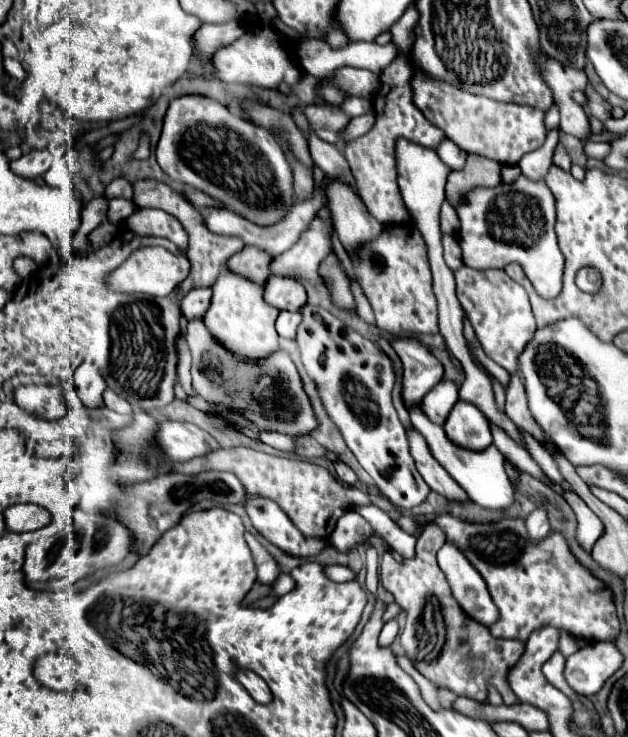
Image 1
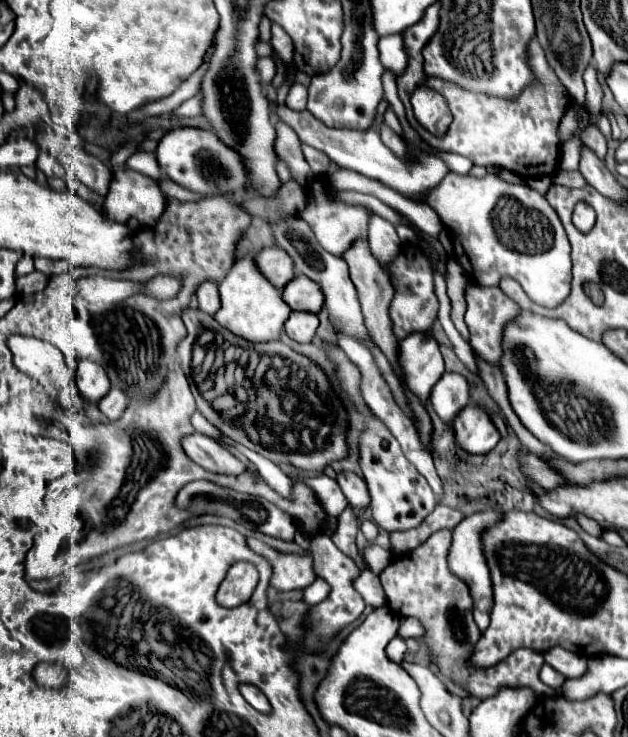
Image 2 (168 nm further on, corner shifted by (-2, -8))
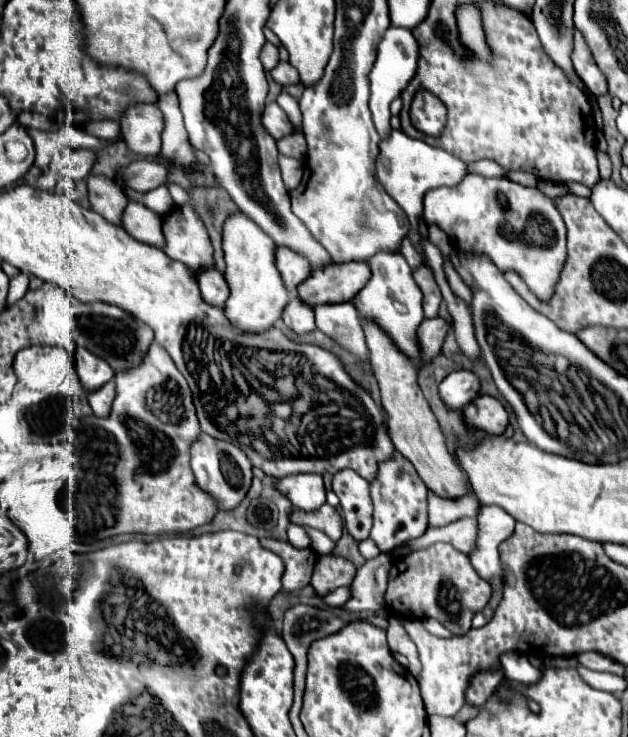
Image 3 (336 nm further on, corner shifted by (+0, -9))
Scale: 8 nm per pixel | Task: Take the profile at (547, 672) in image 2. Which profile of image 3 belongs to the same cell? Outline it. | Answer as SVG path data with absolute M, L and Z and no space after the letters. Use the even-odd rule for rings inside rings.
M506 652L500 656L500 662L502 662L508 678L516 678L520 682L534 682L536 678L540 678L540 670L534 668L524 654Z

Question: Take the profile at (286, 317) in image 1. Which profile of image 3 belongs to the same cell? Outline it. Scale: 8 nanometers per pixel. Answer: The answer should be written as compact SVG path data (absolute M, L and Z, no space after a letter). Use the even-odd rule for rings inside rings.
M294 296L288 306L284 308L284 314L282 314L284 322L288 328L292 328L296 334L306 334L306 332L312 332L316 326L314 326L314 314L312 314L312 306L302 302L298 296Z

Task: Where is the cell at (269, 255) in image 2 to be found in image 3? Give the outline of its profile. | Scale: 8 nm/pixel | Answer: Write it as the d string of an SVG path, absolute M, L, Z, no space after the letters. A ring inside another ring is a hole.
M280 246L276 250L276 266L278 266L282 280L284 280L290 294L294 294L298 284L302 284L312 274L310 262L302 254L288 250L286 246Z

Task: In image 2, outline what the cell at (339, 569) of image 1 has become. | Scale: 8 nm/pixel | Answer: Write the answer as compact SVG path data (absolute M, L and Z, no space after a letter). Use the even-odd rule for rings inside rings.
M364 569L354 581L354 589L366 599L368 605L372 605L372 607L386 605L386 599L384 599L384 593L382 593L382 585L378 581L378 575L374 575L372 571Z

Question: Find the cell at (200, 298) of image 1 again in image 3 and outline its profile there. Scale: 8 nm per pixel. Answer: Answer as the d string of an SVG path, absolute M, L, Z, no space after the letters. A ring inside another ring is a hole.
M206 270L204 274L200 274L200 292L202 298L214 306L224 306L230 294L230 288L224 280L224 274L218 270Z

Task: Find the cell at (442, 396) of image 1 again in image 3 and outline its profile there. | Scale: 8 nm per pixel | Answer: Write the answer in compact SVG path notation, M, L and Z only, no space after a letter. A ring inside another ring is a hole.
M456 370L440 384L442 400L452 408L468 406L480 394L480 380L470 370Z

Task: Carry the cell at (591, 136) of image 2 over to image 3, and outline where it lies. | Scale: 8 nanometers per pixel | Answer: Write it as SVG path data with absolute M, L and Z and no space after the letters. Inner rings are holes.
M598 150L598 166L600 166L600 176L610 178L612 174L612 162L608 154Z

